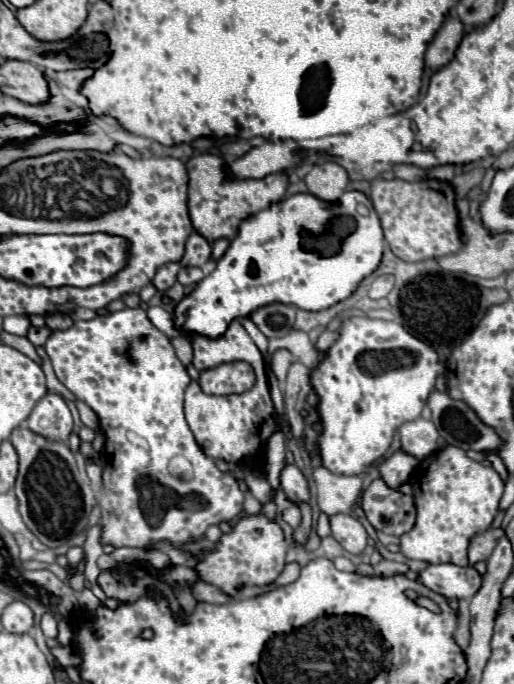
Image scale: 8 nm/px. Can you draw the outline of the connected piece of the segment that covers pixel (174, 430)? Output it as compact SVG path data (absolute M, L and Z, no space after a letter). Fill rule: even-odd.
M126 308L126 310L120 310L120 312L112 312L112 314L108 314L108 316L96 316L94 320L76 321L72 328L62 330L62 332L54 330L54 332L50 334L50 338L46 340L44 350L46 350L46 354L48 354L48 358L50 358L52 366L54 366L54 372L56 372L56 376L58 376L58 380L60 380L78 400L82 400L84 404L88 404L88 406L96 412L96 416L98 416L98 420L100 420L100 430L104 432L104 450L102 450L102 460L104 460L104 476L102 476L102 478L104 478L104 486L102 486L102 490L98 492L98 508L100 508L100 514L102 514L102 516L100 516L100 524L104 526L104 532L102 532L102 542L104 542L104 544L112 544L112 546L116 546L116 548L120 548L120 546L144 548L146 544L156 542L156 540L170 540L174 546L180 546L180 544L184 544L184 542L200 540L210 524L220 524L222 520L232 520L234 516L240 514L242 502L244 502L244 494L240 492L240 488L238 488L238 484L236 484L236 478L234 478L232 474L226 474L226 472L220 472L220 470L218 470L218 466L214 464L214 460L208 458L208 456L198 448L192 430L190 430L188 424L186 424L184 406L182 406L182 404L184 404L184 390L186 390L186 386L190 384L190 376L188 376L184 364L178 360L178 356L176 356L176 352L174 352L170 340L168 340L160 330L156 330L156 326L152 326L152 322L148 320L148 316L146 316L146 312L144 312L142 308L134 308L134 310L132 310L132 308ZM174 456L184 456L184 458L190 460L190 464L192 464L192 478L190 478L190 480L180 480L180 478L176 478L176 476L172 476L172 474L168 472L168 464L170 464L170 460L172 460Z

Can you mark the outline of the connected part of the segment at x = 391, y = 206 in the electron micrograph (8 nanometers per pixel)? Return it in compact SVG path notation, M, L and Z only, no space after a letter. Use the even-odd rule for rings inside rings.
M384 180L370 182L370 202L384 228L384 240L390 250L404 262L424 262L426 258L442 258L458 252L464 244L460 240L458 212L454 206L454 190L440 180Z

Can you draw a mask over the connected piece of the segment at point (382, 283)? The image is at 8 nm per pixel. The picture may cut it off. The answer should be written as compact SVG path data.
M390 274L378 276L372 282L372 286L370 286L370 298L384 298L384 296L388 296L392 286L394 286L394 276L390 276Z

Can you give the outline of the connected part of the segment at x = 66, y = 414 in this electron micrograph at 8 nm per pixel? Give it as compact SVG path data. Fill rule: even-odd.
M48 392L32 410L26 420L26 426L46 438L56 442L66 442L72 434L72 414L62 396Z

